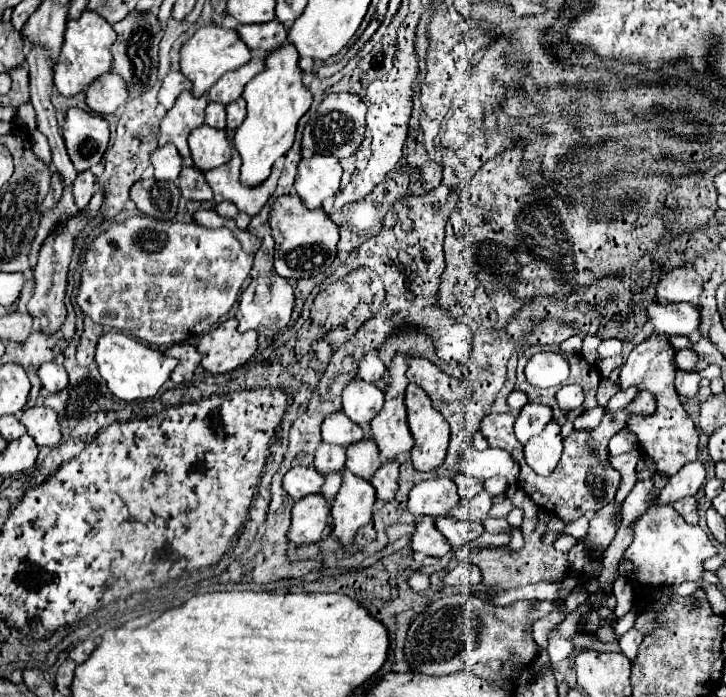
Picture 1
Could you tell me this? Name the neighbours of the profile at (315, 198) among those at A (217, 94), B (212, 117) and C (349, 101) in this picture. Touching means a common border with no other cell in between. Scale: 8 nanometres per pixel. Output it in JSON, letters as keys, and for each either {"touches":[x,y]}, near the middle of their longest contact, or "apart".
{"A":"apart","B":"apart","C":{"touches":[329,153]}}

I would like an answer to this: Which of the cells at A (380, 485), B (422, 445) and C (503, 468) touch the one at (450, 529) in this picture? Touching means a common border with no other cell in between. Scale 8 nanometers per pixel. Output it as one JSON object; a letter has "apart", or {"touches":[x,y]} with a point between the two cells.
{"A":"apart","B":"apart","C":"apart"}

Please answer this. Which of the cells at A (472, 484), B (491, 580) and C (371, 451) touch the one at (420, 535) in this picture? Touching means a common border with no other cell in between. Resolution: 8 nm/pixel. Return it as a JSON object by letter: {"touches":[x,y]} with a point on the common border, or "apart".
{"A":"apart","B":"apart","C":"apart"}

